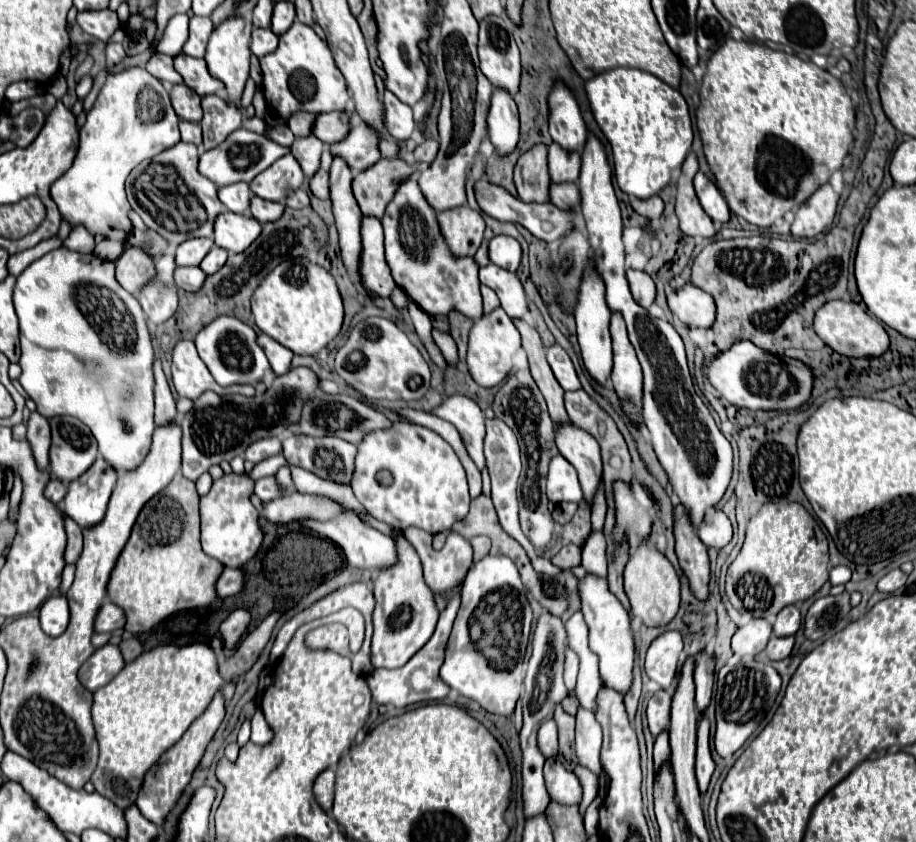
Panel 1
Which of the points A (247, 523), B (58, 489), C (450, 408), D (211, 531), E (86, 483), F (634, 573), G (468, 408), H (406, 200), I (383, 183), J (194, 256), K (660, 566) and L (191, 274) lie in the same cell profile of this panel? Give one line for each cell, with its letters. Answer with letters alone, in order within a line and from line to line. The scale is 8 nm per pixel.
A D
B
C G
E
F K
H
I
J
L

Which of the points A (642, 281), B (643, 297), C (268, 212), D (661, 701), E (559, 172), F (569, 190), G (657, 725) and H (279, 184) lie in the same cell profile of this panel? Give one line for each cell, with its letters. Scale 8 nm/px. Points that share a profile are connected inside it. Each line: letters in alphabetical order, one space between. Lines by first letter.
A B
C
D G
E
F
H

